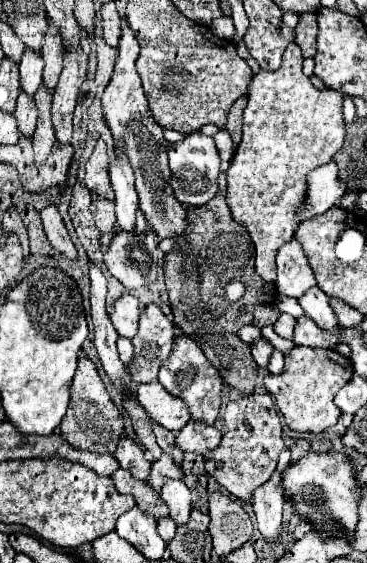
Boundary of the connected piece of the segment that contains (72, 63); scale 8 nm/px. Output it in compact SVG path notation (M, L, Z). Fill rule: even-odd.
M82 49L68 51L64 55L64 67L52 101L52 125L54 125L56 141L60 145L68 145L72 139L72 115L74 115L80 85L86 79L86 69L88 65Z

